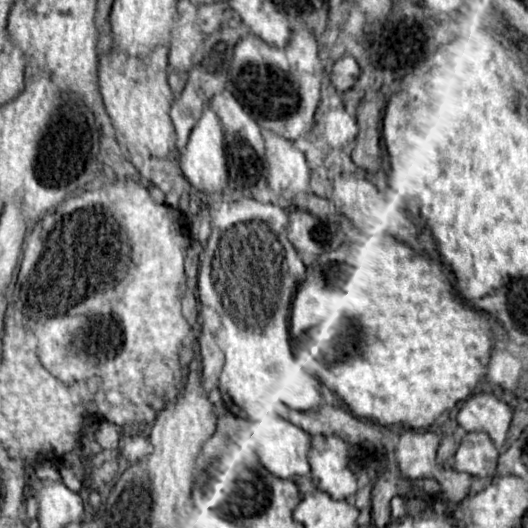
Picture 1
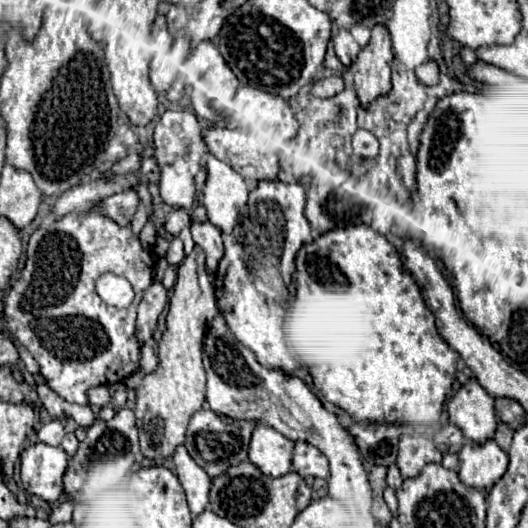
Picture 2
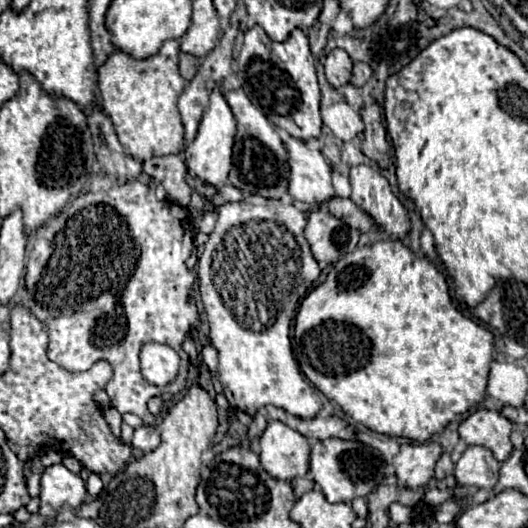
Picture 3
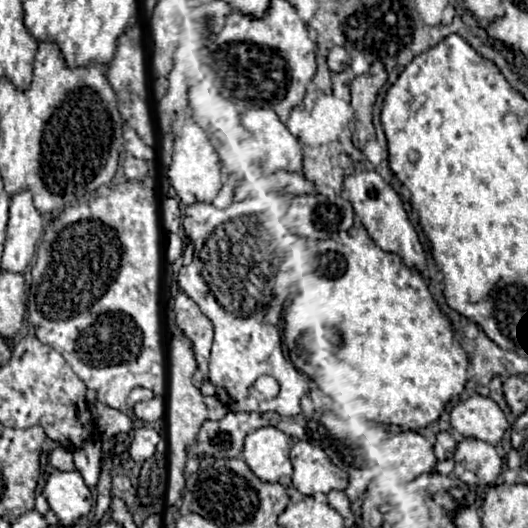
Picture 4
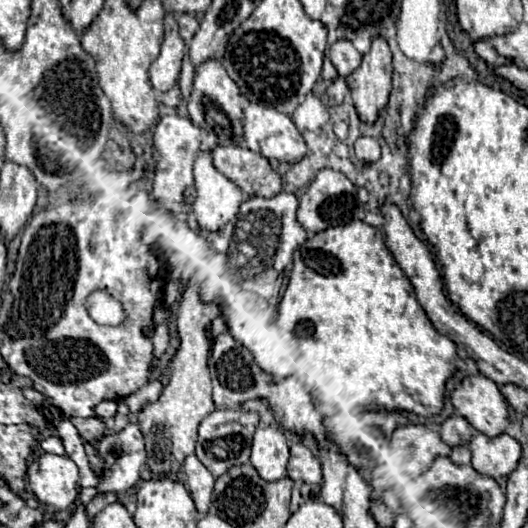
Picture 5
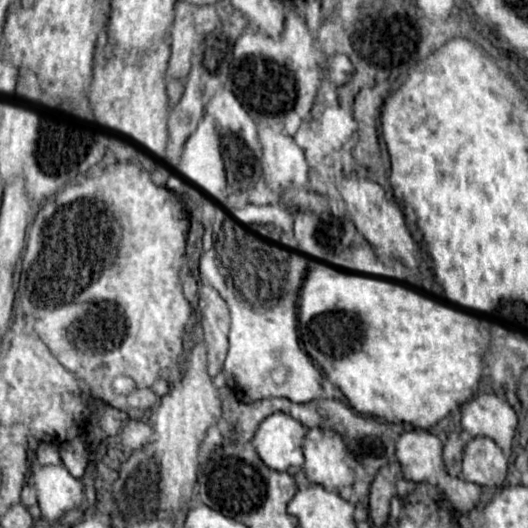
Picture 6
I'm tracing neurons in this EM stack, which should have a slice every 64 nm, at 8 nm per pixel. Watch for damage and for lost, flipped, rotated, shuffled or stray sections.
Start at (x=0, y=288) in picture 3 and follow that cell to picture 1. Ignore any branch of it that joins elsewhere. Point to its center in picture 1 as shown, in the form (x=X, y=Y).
(x=8, y=242)

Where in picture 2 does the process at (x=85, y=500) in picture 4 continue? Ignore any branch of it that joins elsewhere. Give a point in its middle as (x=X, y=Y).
(x=43, y=465)

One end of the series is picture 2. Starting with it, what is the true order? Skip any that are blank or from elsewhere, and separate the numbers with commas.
2, 5, 4, 6, 1, 3

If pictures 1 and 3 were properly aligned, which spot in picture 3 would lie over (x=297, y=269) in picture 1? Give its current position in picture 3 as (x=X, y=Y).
(x=311, y=270)

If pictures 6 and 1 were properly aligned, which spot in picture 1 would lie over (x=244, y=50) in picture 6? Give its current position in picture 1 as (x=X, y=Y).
(x=244, y=53)

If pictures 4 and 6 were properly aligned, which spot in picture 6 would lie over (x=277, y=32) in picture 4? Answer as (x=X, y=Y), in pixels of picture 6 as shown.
(x=289, y=42)

